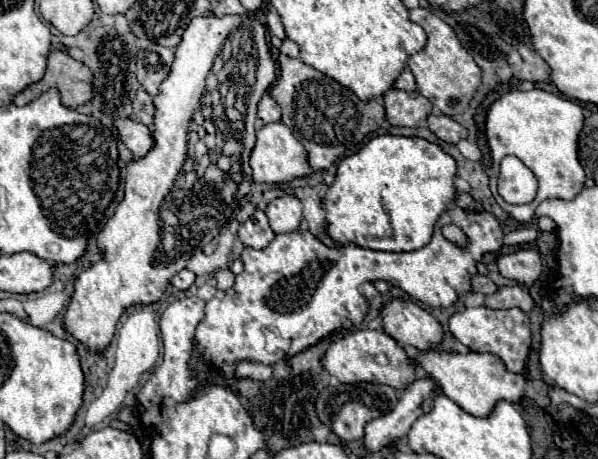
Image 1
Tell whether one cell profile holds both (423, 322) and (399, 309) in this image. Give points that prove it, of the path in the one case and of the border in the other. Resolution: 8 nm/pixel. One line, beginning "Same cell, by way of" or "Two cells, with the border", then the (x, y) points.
Same cell, by way of (424, 321), (414, 310)

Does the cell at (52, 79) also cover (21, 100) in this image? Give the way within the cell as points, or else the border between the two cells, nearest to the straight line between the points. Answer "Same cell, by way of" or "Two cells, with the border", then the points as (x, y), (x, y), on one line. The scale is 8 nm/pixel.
Same cell, by way of (36, 90)

